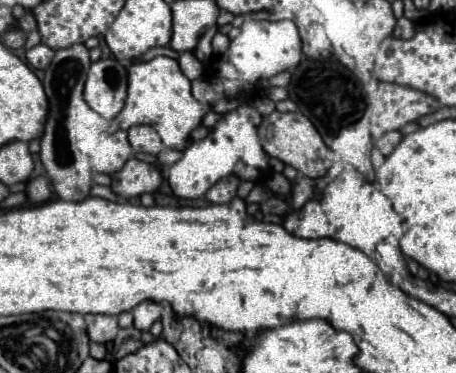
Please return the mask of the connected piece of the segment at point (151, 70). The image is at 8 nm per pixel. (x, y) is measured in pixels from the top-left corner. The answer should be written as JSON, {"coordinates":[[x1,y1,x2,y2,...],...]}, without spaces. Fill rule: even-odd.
{"coordinates":[[155,57,151,61,135,61,127,69,127,101,123,111,111,121,113,129,129,129,133,125,151,125,165,147,185,149,189,133,201,123,203,107,191,95,191,81,181,73,177,61]]}

